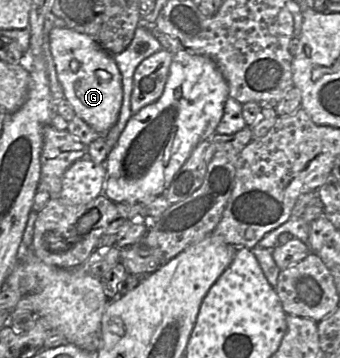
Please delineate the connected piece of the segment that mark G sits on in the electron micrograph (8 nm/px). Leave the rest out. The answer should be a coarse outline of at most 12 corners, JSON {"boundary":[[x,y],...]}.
{"boundary":[[52,28],[64,98],[104,135],[116,124],[122,76],[95,37]]}

